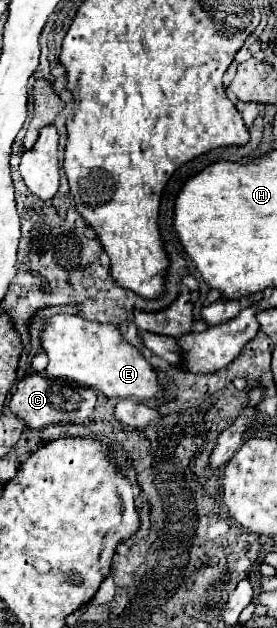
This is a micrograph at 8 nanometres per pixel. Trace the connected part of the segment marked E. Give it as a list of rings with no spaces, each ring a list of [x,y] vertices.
[[[53,315],[41,331],[41,347],[49,357],[49,365],[45,369],[49,377],[71,379],[115,399],[163,401],[167,397],[155,367],[139,353],[137,347],[127,343],[111,323],[97,323],[75,315]]]

